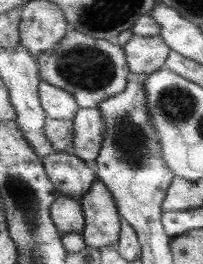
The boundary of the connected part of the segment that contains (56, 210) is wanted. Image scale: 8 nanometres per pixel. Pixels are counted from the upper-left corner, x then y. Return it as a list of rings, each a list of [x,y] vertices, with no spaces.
[[[62,194],[51,206],[51,218],[61,234],[86,230],[86,214],[79,199]]]

